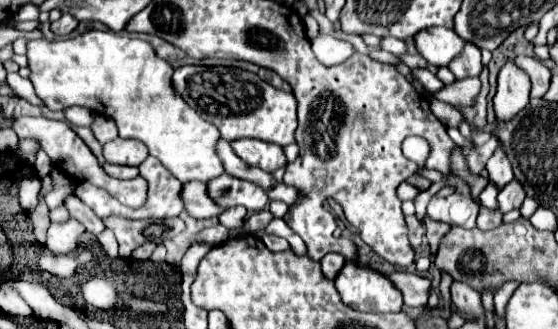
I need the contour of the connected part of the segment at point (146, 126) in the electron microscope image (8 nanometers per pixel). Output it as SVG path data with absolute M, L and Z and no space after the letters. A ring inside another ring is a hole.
M87 31L73 39L63 41L47 41L37 39L27 43L27 59L31 69L31 83L35 93L45 101L45 105L53 111L65 111L67 107L79 105L87 107L93 113L111 117L119 129L121 139L139 139L147 145L149 155L157 157L181 183L183 181L201 181L207 183L211 177L223 173L223 163L217 155L217 141L219 129L205 119L201 119L187 103L179 97L171 83L173 67L157 57L151 43L119 35L113 31Z

